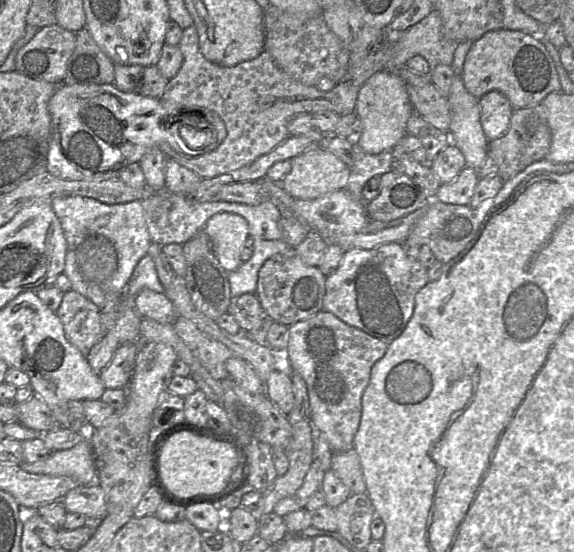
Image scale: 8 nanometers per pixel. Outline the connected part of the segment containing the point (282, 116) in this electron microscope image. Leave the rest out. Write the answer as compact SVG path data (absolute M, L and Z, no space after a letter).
M193 24L183 30L178 46L183 55L183 64L169 80L161 100L166 105L182 107L185 111L201 112L188 117L199 120L202 123L200 129L210 126L205 119L205 111L217 113L225 124L227 135L216 149L199 156L179 155L169 143L161 143L159 149L167 158L195 172L202 179L235 171L272 151L289 137L288 124L300 113L332 111L339 116L355 113L360 86L350 80L336 84L330 91L320 91L316 86L304 85L285 73L266 50L256 58L235 66L217 65L201 53L199 36Z

